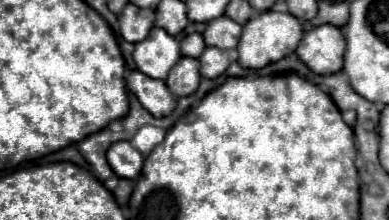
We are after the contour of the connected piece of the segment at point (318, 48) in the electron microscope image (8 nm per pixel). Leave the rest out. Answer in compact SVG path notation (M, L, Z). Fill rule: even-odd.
M319 25L307 31L297 47L299 59L317 75L341 71L345 37L335 25Z

